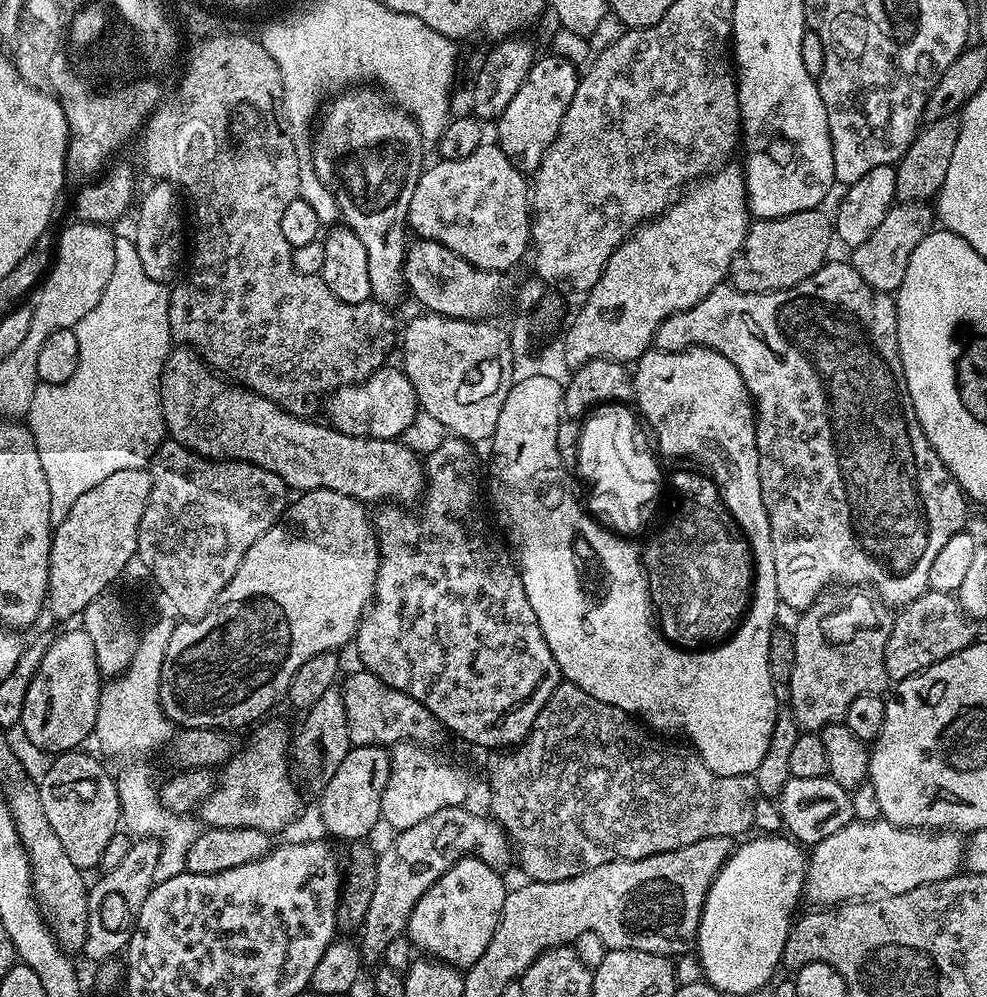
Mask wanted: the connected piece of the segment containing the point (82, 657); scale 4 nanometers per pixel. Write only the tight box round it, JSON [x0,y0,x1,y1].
[19,630,102,754]

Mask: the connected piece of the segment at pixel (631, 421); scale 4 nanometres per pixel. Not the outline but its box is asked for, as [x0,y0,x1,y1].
[575,402,660,538]

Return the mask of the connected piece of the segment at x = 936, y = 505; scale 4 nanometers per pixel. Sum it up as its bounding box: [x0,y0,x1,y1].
[654,258,969,610]

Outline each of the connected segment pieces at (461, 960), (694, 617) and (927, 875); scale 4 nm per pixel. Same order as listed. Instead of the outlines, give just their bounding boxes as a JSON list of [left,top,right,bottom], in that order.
[[408,856,509,970],[642,472,756,650],[802,818,965,906]]

